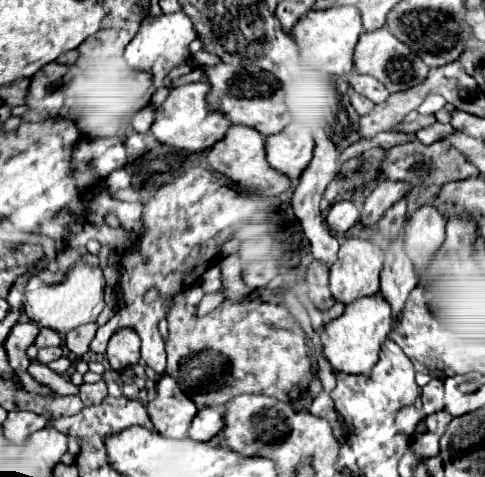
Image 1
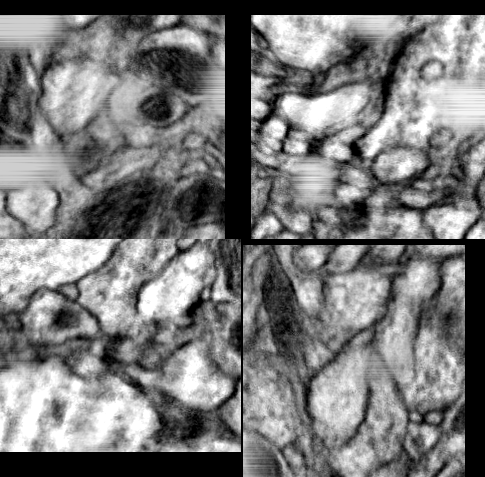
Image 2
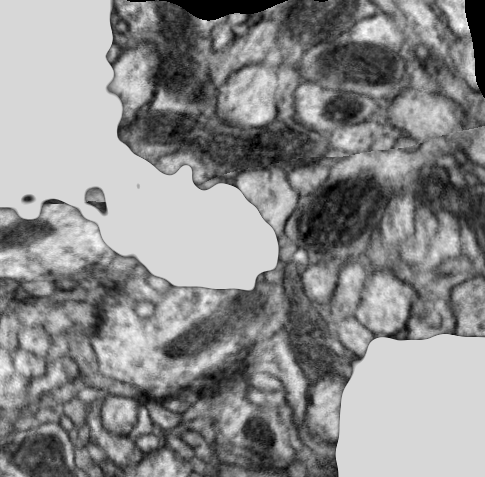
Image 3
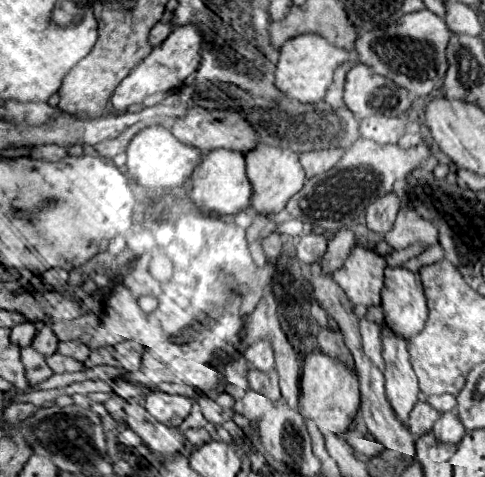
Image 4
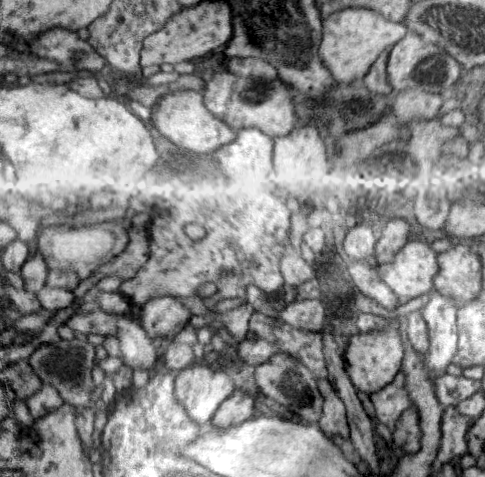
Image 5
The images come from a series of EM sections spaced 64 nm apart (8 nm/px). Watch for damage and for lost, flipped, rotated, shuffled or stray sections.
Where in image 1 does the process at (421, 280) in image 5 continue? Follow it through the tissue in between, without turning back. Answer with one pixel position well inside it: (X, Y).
(358, 271)

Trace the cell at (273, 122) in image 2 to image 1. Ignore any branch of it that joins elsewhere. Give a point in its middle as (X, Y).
(24, 334)

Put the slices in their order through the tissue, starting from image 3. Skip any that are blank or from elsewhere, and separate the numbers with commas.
3, 4, 5, 2, 1

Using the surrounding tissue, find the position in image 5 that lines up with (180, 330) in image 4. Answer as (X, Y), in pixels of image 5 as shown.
(226, 262)

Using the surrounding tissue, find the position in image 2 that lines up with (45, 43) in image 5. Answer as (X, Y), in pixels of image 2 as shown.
(31, 307)

